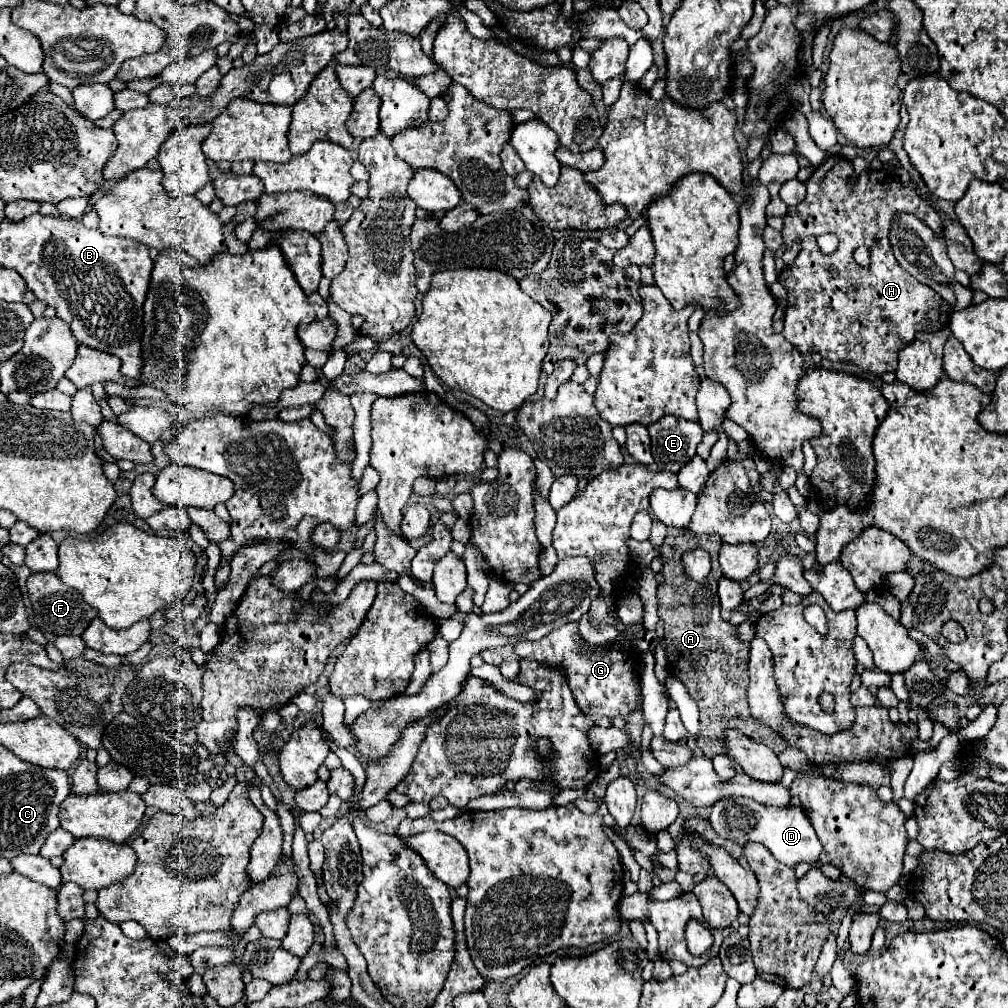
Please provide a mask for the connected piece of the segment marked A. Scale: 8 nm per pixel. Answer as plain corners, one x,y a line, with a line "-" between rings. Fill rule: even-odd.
667,528
665,542
661,546
663,554
663,582
657,588
657,608
659,618
665,626
665,642
667,642
667,658
677,672
677,676
687,686
689,696
697,702
699,714
701,714
701,736
695,738
697,746
707,758
713,758
715,754
723,754
723,732
727,728
739,730
745,736
753,738
755,742
765,742
773,752
783,752
785,742
781,736
773,736
769,728
761,728
757,720
747,716
747,700
745,700
745,688
749,682
747,674
747,662
749,662
749,644
735,638
735,626
731,622
721,620
719,616
719,600
717,600
717,580
723,576
717,552
721,548
721,538
717,534
693,534
687,528
-
689,548
705,548
711,552
713,568
709,574
709,580
703,580
701,584
693,580
685,580
685,574
681,572
681,554

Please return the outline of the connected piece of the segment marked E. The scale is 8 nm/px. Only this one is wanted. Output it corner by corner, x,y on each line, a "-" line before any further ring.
663,416
647,430
651,436
651,452
655,464
659,470
669,472
679,472
691,460
691,456
695,456
695,448
703,438
699,422
673,416

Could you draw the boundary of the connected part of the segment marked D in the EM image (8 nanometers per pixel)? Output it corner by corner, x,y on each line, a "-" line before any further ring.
725,798
713,806
709,824
719,836
735,840
739,846
749,840
767,846
771,854
787,866
795,866
797,862
817,862
819,854
823,852
823,846
813,830
807,812
803,810
803,806
797,804
789,804
783,808
757,804
749,798

